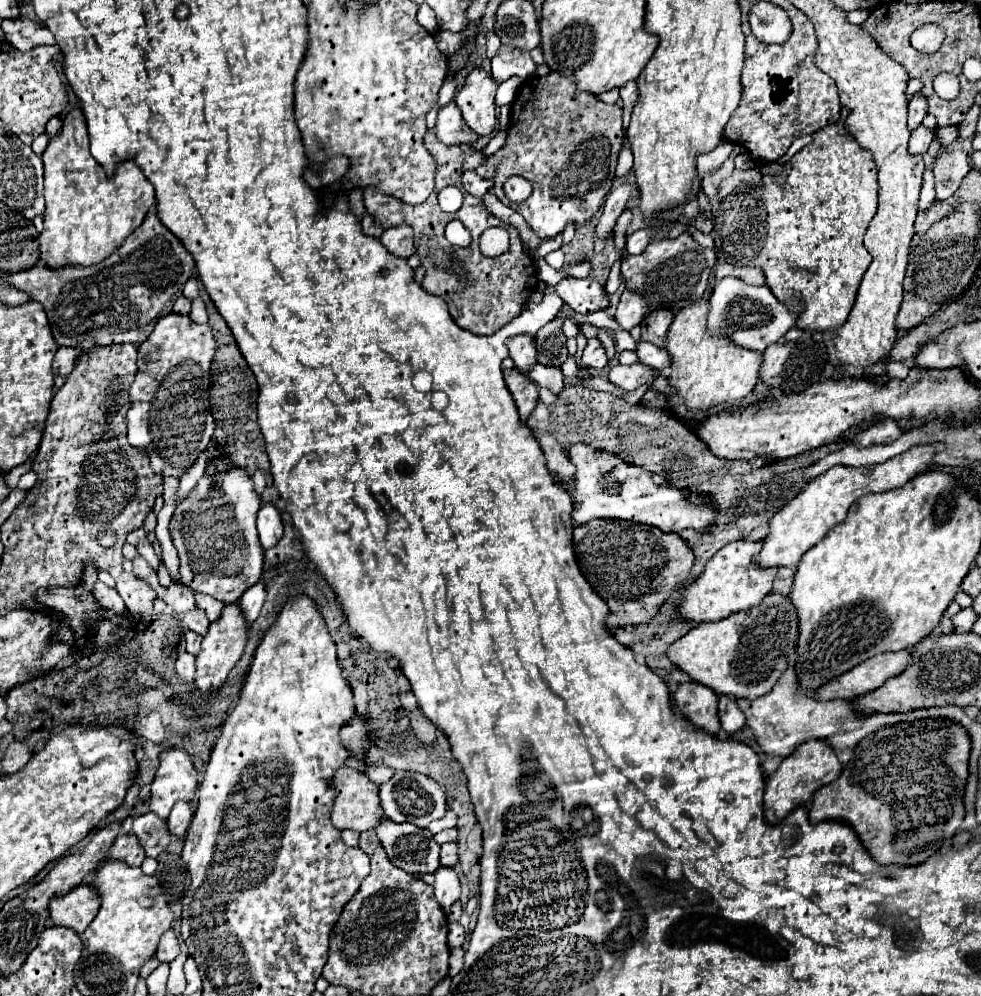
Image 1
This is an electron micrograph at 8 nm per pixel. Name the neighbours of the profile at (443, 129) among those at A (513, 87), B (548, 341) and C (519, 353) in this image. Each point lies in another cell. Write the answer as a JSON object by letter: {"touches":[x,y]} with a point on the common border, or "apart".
{"A":"apart","B":"apart","C":"apart"}

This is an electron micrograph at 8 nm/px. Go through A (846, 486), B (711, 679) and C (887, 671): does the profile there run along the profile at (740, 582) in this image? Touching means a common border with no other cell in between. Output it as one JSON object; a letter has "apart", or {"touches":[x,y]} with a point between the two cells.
{"A":{"touches":[760,565]},"B":{"touches":[737,611]},"C":"apart"}

